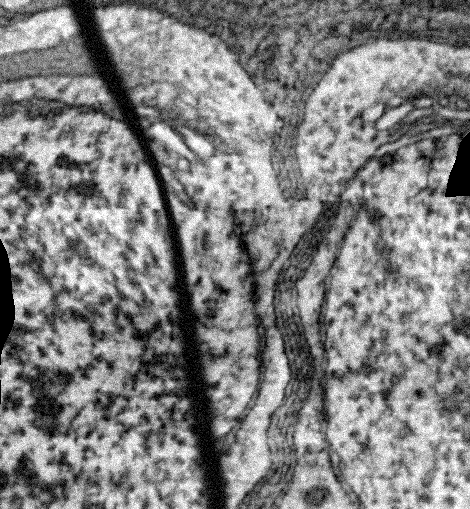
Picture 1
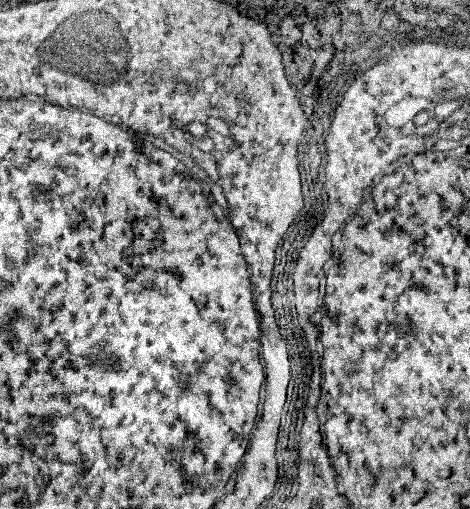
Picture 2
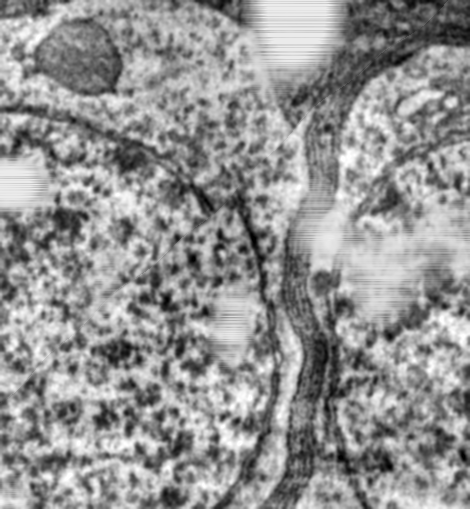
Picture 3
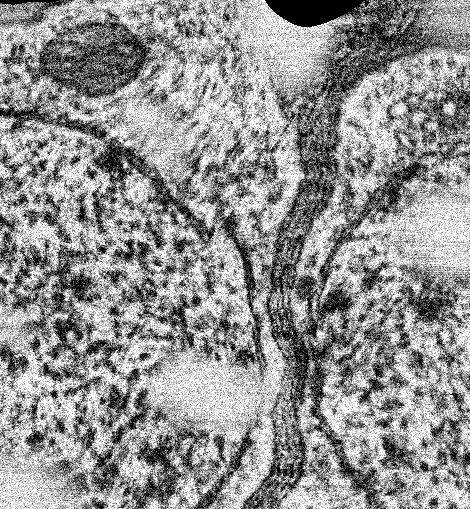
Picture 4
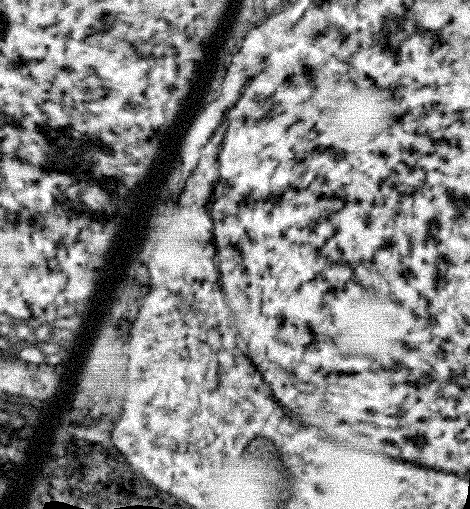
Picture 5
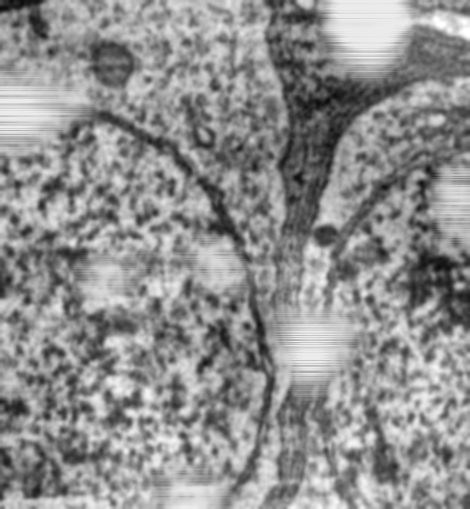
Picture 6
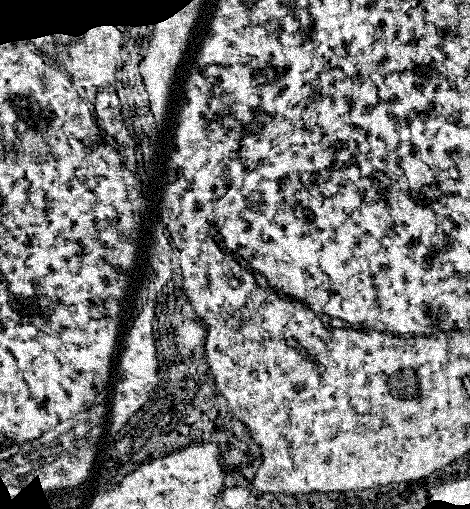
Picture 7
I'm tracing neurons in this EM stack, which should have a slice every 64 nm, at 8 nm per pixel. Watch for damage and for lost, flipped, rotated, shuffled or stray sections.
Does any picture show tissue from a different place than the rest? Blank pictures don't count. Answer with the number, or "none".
none

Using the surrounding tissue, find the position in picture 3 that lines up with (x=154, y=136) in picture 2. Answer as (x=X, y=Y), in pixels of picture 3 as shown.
(x=143, y=146)

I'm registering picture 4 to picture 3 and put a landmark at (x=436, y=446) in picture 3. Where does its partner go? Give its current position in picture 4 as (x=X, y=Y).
(x=458, y=444)

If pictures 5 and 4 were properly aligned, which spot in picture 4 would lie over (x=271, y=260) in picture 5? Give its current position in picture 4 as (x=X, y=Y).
(x=150, y=258)

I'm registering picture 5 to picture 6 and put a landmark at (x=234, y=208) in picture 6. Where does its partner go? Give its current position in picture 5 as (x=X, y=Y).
(x=208, y=268)

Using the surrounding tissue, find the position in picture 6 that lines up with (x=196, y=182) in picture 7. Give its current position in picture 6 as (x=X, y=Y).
(x=210, y=330)

